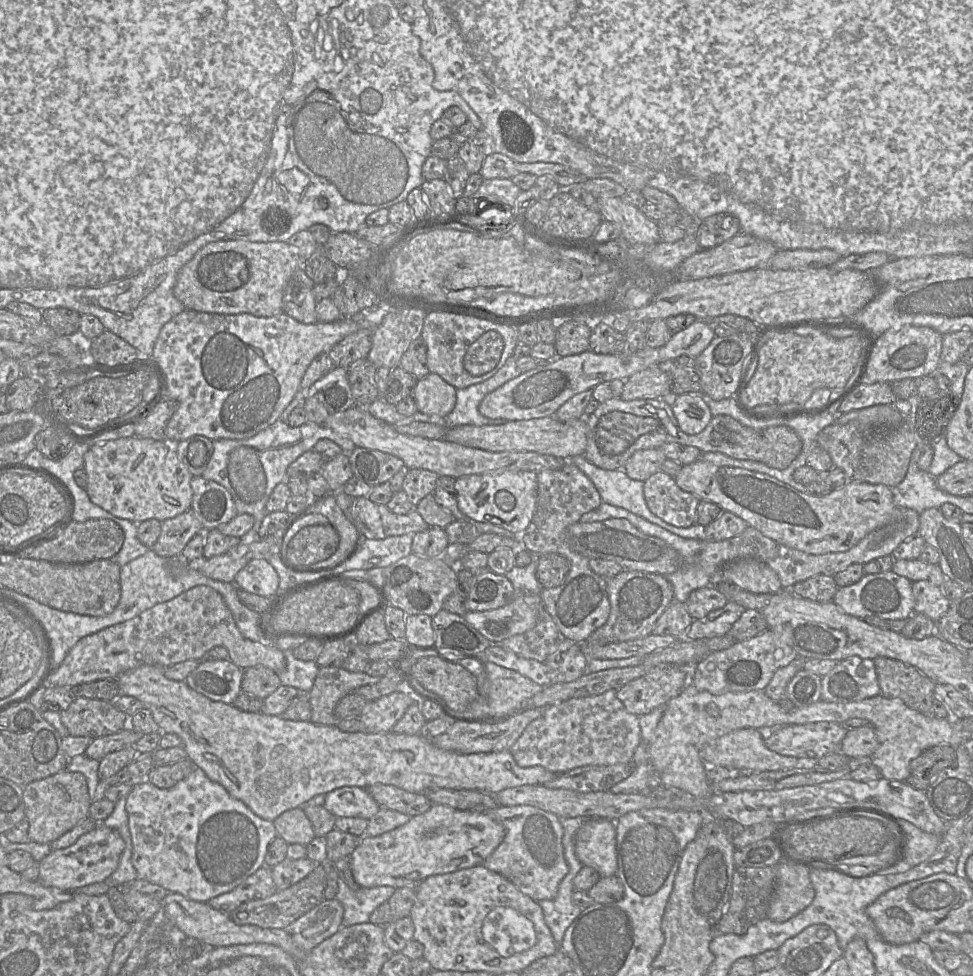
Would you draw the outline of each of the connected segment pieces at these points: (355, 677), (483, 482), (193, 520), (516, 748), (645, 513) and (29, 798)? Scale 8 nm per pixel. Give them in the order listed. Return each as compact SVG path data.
M319 667L309 691L310 721L318 725L337 726L339 720L334 714L337 703L355 689L376 683L380 678L365 672L350 672L342 667Z
M502 471L459 477L456 480L458 506L472 522L489 522L520 537L528 527L537 504L537 473Z
M192 509L162 522L161 533L150 548L161 557L180 556L187 543L197 534L204 533Z
M608 690L600 695L570 698L546 707L542 715L525 728L510 752L519 767L542 766L554 774L561 774L582 766L631 762L641 742L639 716L625 709L623 703L617 698L615 690Z
M584 455L574 456L568 461L572 462L575 466L577 466L592 481L603 503L628 510L629 512L632 512L633 514L640 516L645 520L653 524L656 524L661 528L682 538L696 539L699 541L705 540L706 531L704 526L695 523L694 525L688 528L679 528L666 523L665 521L657 517L655 514L653 514L649 510L644 498L643 491L644 482L629 478L623 469L604 470L588 461Z
M62 770L41 780L33 781L23 788L29 838L40 844L50 844L71 830L82 820L89 818L91 799L85 776L80 772Z

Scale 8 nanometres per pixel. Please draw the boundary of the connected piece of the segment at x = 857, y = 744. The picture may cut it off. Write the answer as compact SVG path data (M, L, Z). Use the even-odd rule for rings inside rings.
M862 726L848 730L840 753L850 760L869 760L879 746L879 739L873 726Z

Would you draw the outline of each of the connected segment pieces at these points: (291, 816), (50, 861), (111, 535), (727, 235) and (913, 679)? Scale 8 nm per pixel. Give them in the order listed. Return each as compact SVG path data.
M302 807L283 812L273 821L273 824L277 836L283 838L288 844L307 846L315 838L312 823Z
M97 824L90 832L82 835L71 846L52 850L38 863L39 883L46 888L75 891L81 887L106 881L117 869L125 842L118 831Z
M90 519L73 523L57 538L44 542L24 553L23 557L42 559L52 563L89 563L95 560L111 559L121 549L124 532L110 519Z
M718 213L698 223L696 239L700 250L711 249L740 233L739 220L729 213Z
M877 657L873 661L882 696L900 699L913 710L931 714L935 687L931 679L899 660Z

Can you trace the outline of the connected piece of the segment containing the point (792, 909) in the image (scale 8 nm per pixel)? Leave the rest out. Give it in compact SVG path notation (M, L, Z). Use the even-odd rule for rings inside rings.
M782 859L776 867L776 884L766 918L782 923L806 909L815 890L808 866Z

